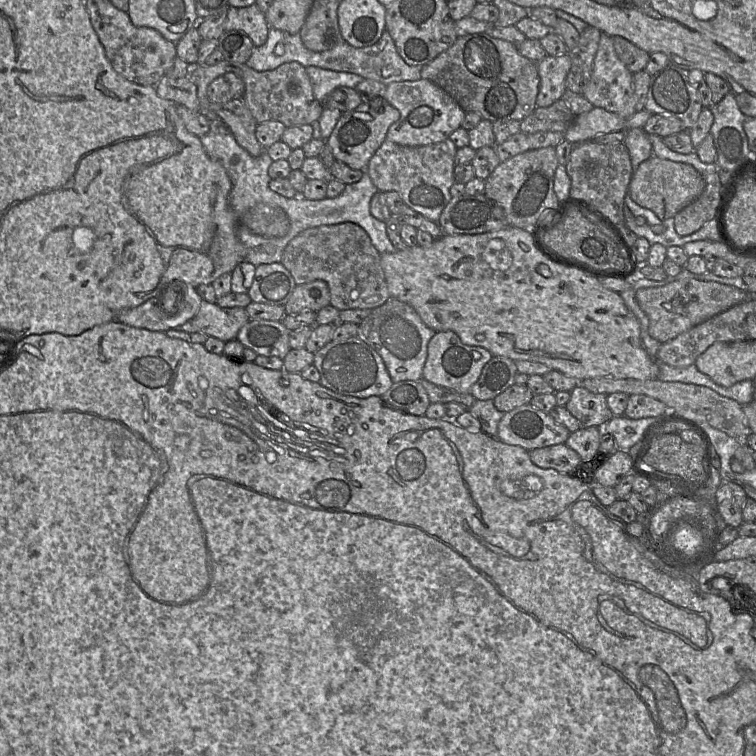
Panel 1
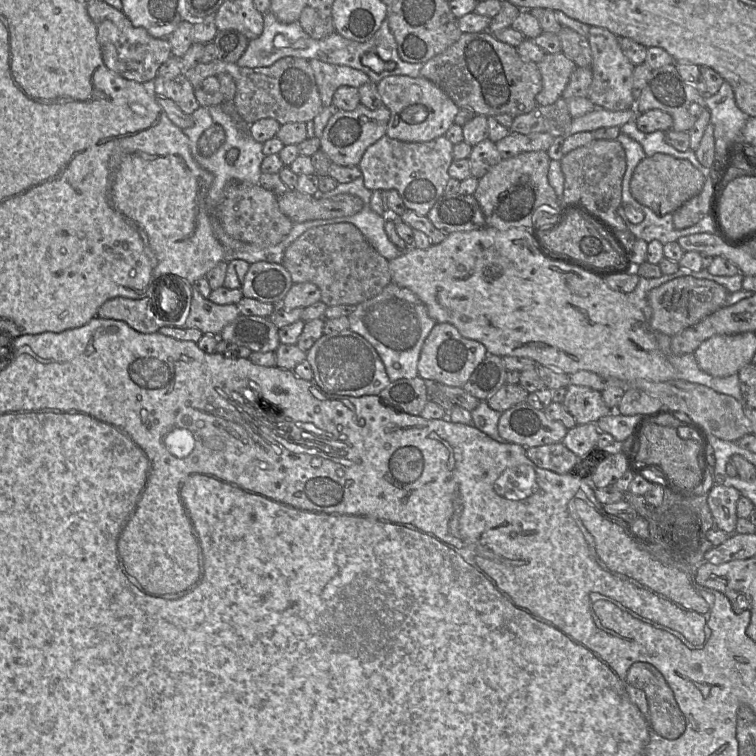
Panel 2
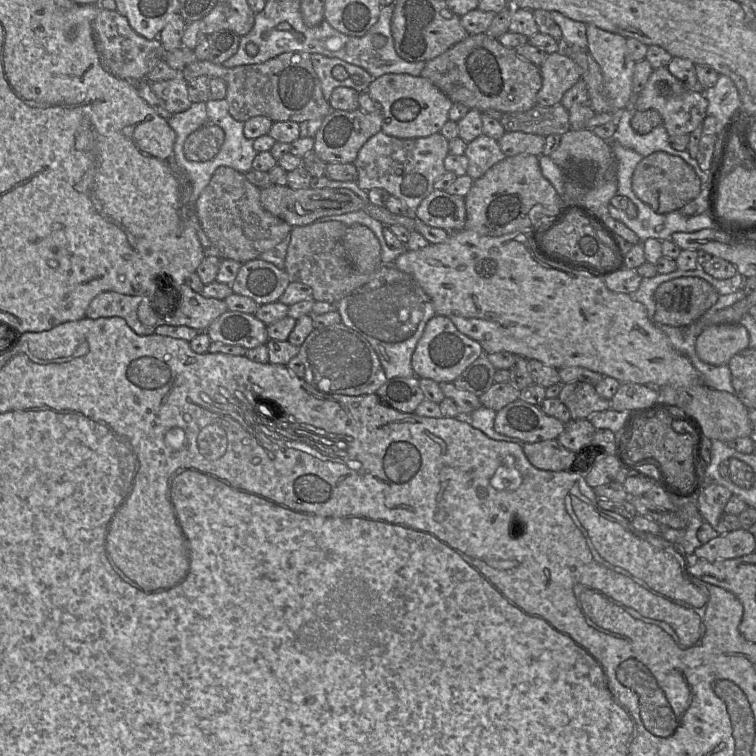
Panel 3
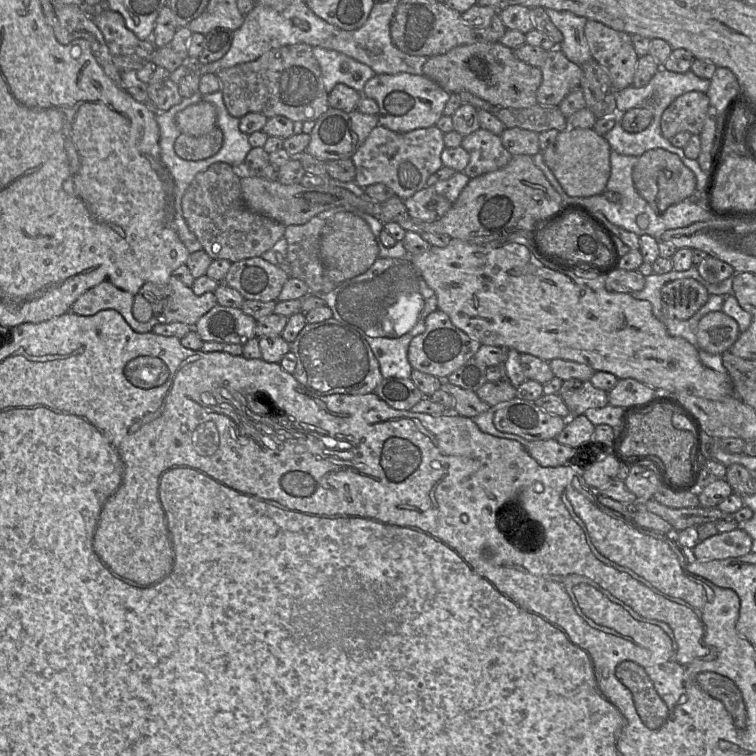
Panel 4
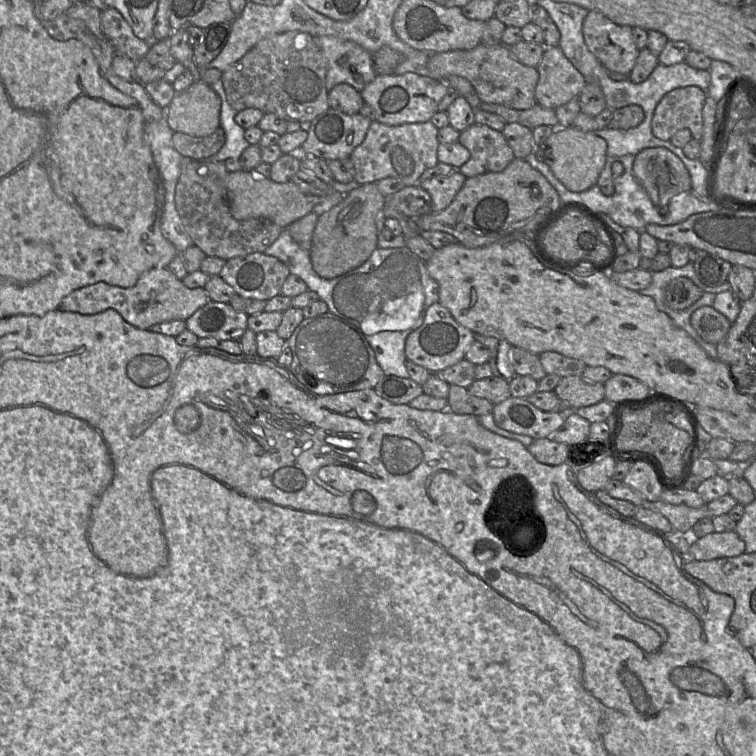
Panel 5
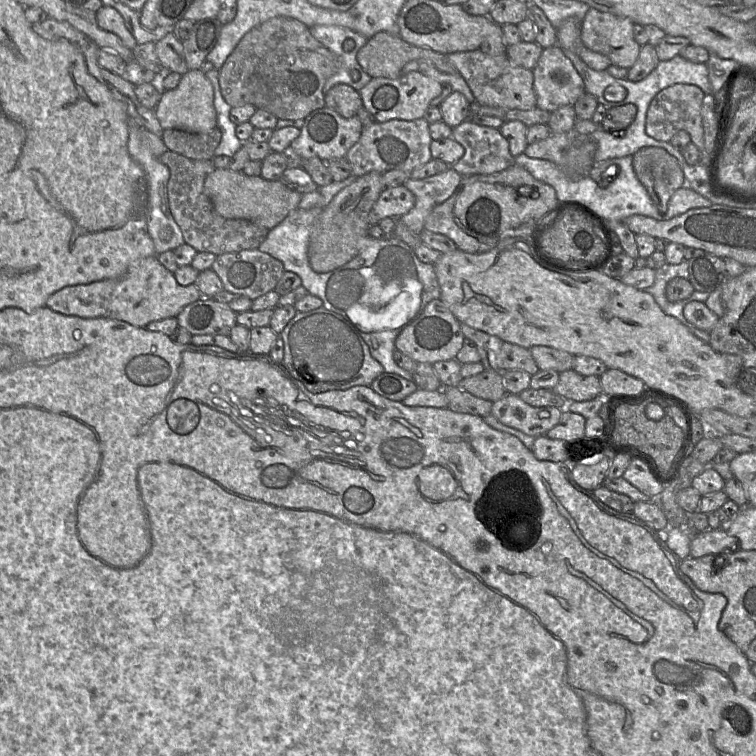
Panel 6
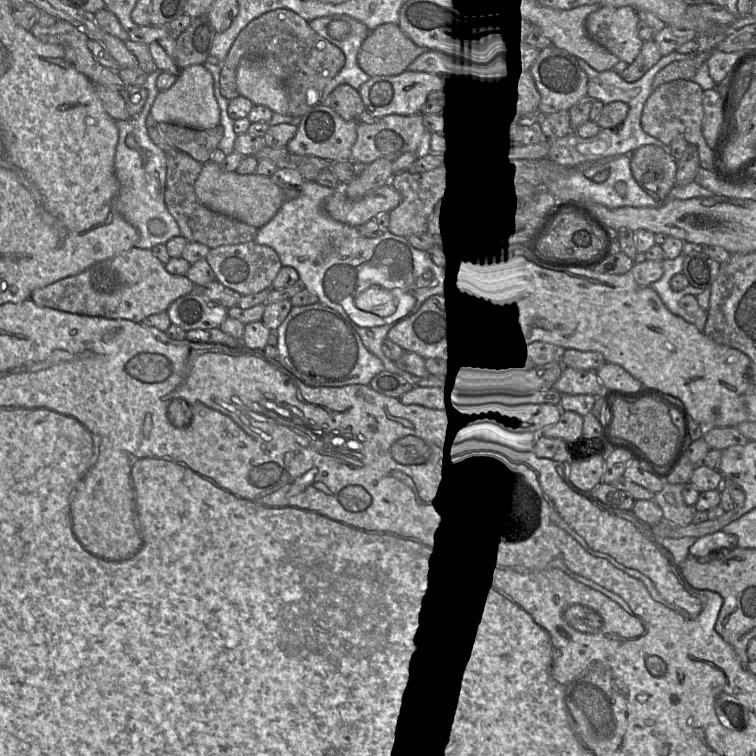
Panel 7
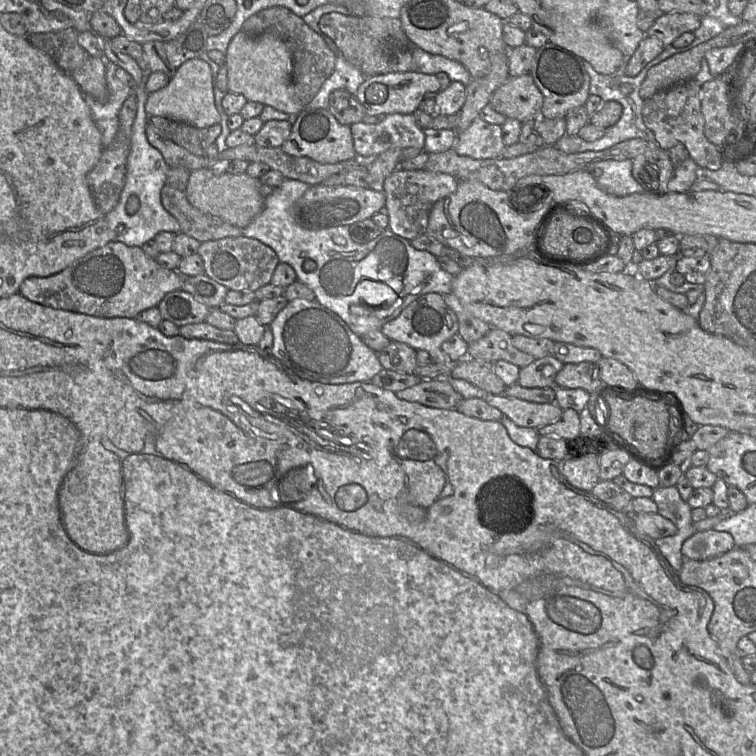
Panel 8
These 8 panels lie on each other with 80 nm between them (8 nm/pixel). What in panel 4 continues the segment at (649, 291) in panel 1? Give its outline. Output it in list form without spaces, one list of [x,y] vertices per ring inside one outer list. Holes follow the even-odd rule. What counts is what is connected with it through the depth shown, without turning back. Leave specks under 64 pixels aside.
[[[693,278],[670,281],[660,293],[664,315],[678,320],[690,319],[710,297],[707,289]]]

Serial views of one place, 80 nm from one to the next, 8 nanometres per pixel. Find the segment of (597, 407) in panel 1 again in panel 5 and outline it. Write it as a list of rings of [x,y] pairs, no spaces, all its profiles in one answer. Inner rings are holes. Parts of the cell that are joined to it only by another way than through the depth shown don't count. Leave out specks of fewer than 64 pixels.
[[[582,376],[562,377],[554,393],[570,409],[594,405],[605,399],[604,384],[588,382]]]

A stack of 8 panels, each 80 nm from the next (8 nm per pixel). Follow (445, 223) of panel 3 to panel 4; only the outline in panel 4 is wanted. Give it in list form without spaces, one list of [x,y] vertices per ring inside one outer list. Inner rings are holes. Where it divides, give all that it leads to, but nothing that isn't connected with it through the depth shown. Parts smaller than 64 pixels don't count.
[[[433,186],[425,187],[403,201],[411,217],[427,222],[440,219],[453,205],[447,198],[438,194]]]

